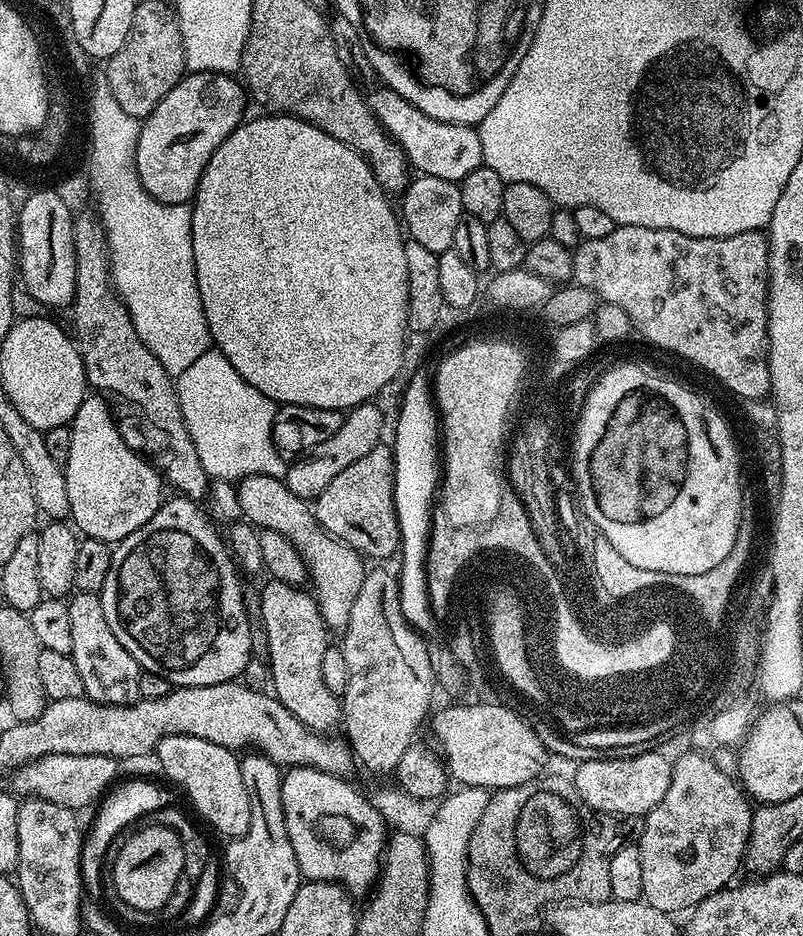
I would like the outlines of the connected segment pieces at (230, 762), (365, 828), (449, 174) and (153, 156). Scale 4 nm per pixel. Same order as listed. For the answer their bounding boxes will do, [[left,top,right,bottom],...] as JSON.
[[155,736,250,838],[282,768,390,897],[366,86,484,182],[136,72,246,204]]

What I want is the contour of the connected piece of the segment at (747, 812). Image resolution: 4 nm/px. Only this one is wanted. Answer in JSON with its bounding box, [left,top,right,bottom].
[638,750,754,914]

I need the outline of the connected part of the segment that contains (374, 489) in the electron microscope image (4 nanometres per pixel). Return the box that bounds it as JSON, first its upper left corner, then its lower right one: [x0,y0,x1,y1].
[314,443,400,562]

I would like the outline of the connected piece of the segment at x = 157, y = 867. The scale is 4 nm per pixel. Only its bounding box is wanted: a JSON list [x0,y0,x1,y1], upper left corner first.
[112,822,185,914]

